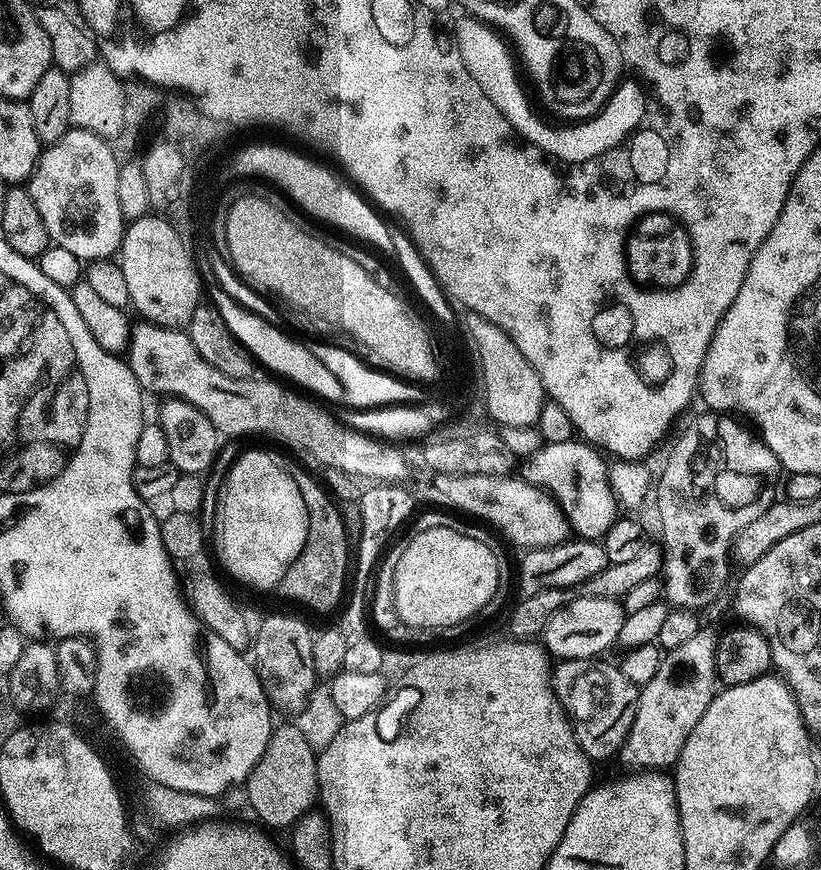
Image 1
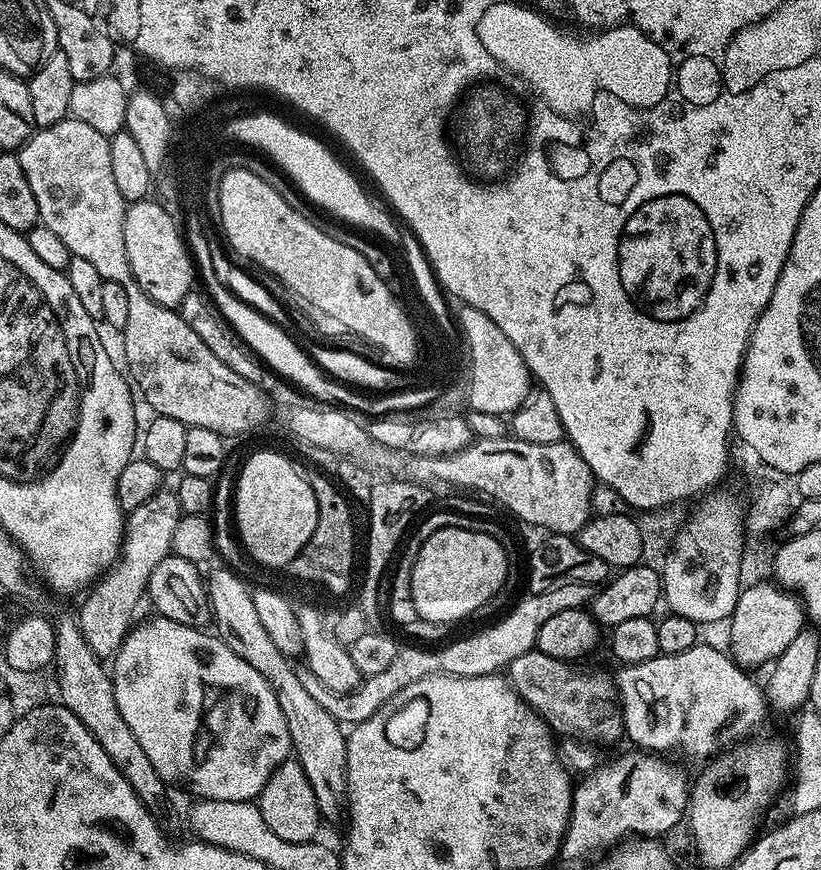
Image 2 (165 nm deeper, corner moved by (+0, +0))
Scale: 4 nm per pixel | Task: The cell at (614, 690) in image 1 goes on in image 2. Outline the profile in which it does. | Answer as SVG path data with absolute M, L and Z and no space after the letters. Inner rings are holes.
M533 650L508 664L506 679L512 689L548 723L553 733L560 734L569 728L577 732L572 734L581 741L601 740L604 744L621 739L624 736L624 719L620 713L613 677L603 676L600 672L584 672L568 680L567 666L563 659Z

